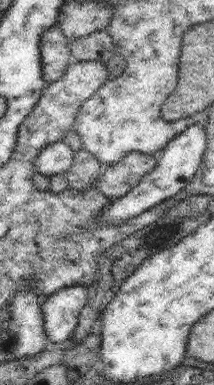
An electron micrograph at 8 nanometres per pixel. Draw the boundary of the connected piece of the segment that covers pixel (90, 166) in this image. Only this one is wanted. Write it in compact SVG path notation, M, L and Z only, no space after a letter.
M82 147L73 154L70 170L64 173L69 188L85 191L94 188L94 182L102 174L102 163L89 151Z

